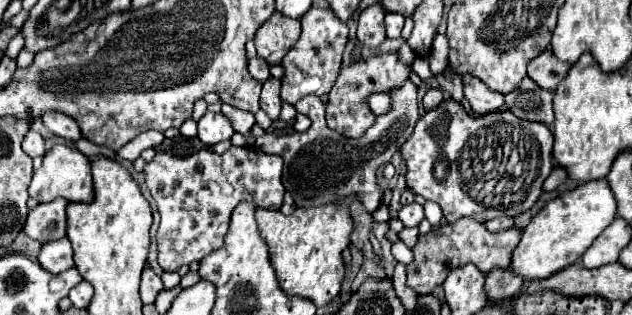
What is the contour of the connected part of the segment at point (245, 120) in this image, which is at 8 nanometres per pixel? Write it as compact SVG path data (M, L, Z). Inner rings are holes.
M222 104L222 108L226 108L226 116L230 118L234 130L240 132L240 134L246 138L248 146L254 146L254 142L256 142L256 138L252 136L252 128L254 128L254 124L256 124L254 114L242 112L242 110L238 110L238 108L234 108L234 106L228 106L228 104Z

